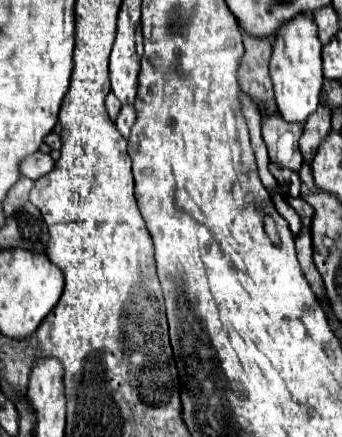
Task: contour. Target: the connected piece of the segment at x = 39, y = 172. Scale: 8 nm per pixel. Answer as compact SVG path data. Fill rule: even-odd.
M36 152L36 154L28 156L28 158L20 164L22 174L28 176L30 180L42 178L42 176L48 174L52 168L54 168L54 160L52 160L48 154L42 154L42 152Z

